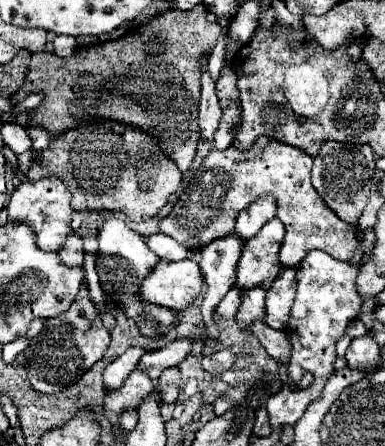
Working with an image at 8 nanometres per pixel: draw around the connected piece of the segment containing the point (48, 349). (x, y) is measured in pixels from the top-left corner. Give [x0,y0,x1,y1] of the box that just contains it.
[25,285,111,395]

